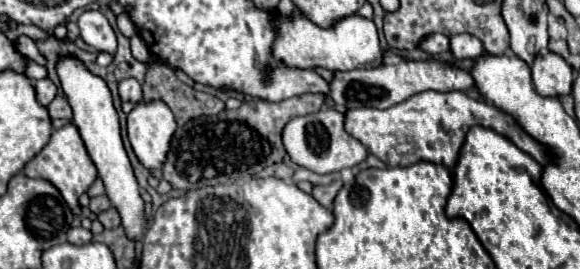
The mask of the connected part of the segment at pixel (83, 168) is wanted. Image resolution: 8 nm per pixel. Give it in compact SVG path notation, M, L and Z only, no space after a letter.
M65 124L63 128L55 130L49 138L49 142L45 144L45 148L31 158L25 168L23 174L29 178L43 178L49 180L63 196L63 200L69 204L71 210L75 210L79 214L79 196L83 192L87 192L87 188L93 184L93 180L97 178L97 168L93 164L93 160L89 158L89 152L81 140L79 130L75 128L75 124Z

